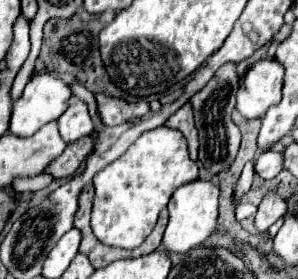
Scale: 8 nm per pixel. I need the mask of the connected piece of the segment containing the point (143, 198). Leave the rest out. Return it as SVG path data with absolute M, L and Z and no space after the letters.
M159 126L143 132L119 160L95 174L95 200L91 212L93 234L107 246L137 248L151 234L151 228L155 226L159 212L169 204L171 194L197 178L199 168L189 158L187 142L179 130Z

